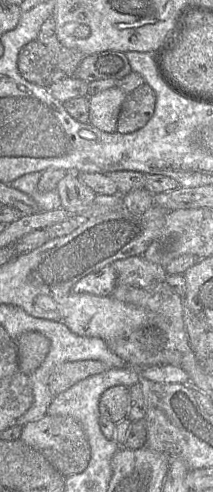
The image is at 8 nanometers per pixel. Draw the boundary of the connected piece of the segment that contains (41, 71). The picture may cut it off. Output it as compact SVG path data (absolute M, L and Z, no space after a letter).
M33 40L21 48L18 70L27 81L46 88L56 80L54 58L38 40Z

